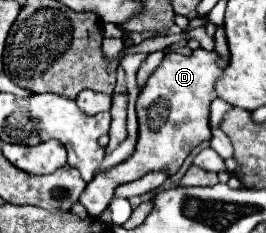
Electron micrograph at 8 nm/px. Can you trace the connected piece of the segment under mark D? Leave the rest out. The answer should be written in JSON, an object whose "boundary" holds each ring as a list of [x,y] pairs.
{"boundary":[[[197,48],[191,56],[183,56],[177,52],[167,52],[159,68],[149,76],[145,88],[137,98],[137,118],[139,118],[139,142],[135,154],[123,164],[111,168],[109,172],[97,174],[83,190],[79,202],[87,208],[91,216],[101,214],[113,190],[119,184],[131,182],[141,174],[151,170],[169,170],[175,174],[187,154],[201,142],[211,138],[209,130],[209,106],[217,98],[215,82],[223,70],[217,66],[217,54]]]}

